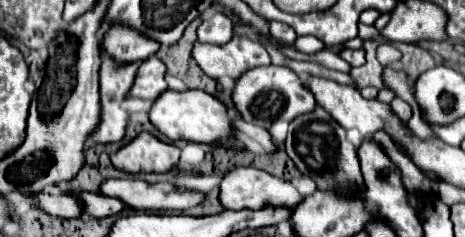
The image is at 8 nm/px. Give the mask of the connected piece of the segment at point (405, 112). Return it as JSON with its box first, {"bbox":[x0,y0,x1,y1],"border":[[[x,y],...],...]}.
{"bbox":[390,98,412,122],"border":[[[394,98],[394,100],[390,102],[390,106],[392,106],[392,110],[398,114],[400,120],[404,120],[404,122],[410,120],[410,116],[412,116],[412,108],[410,108],[408,102],[404,102],[402,98]]]}

